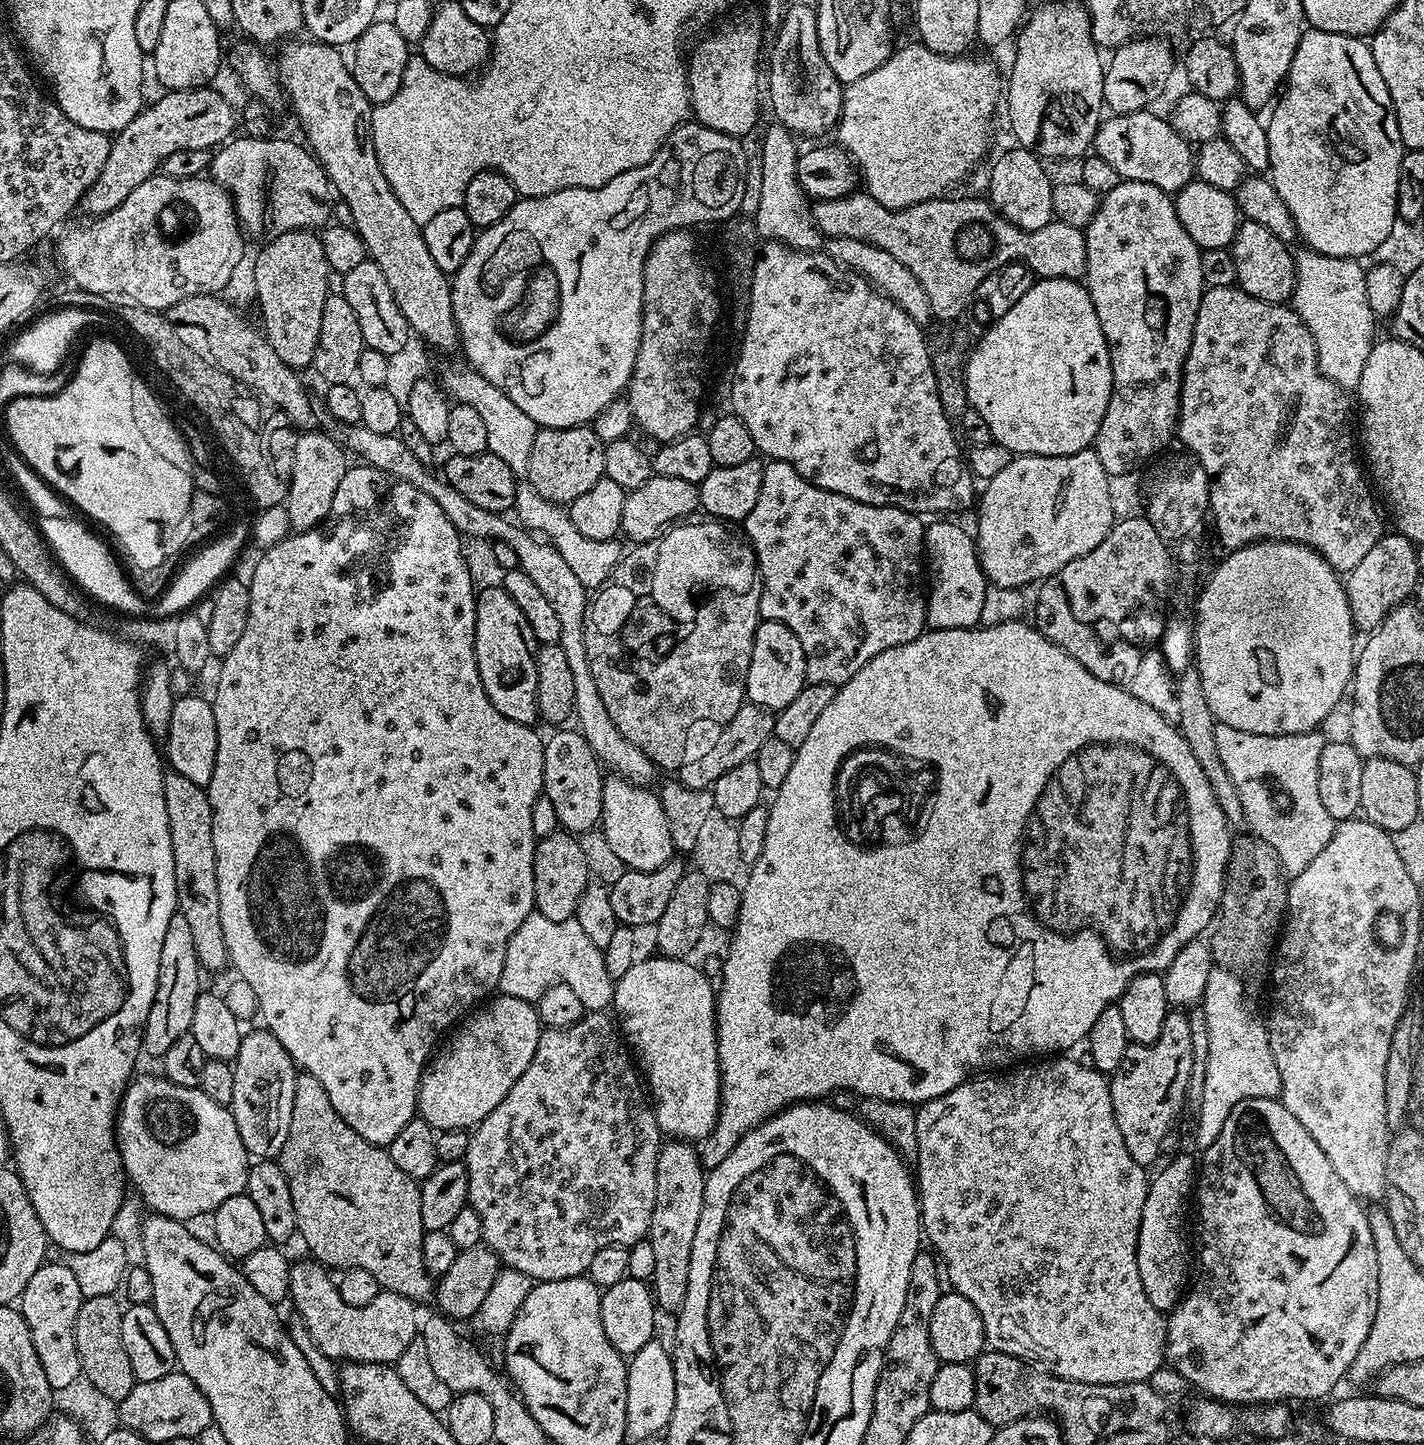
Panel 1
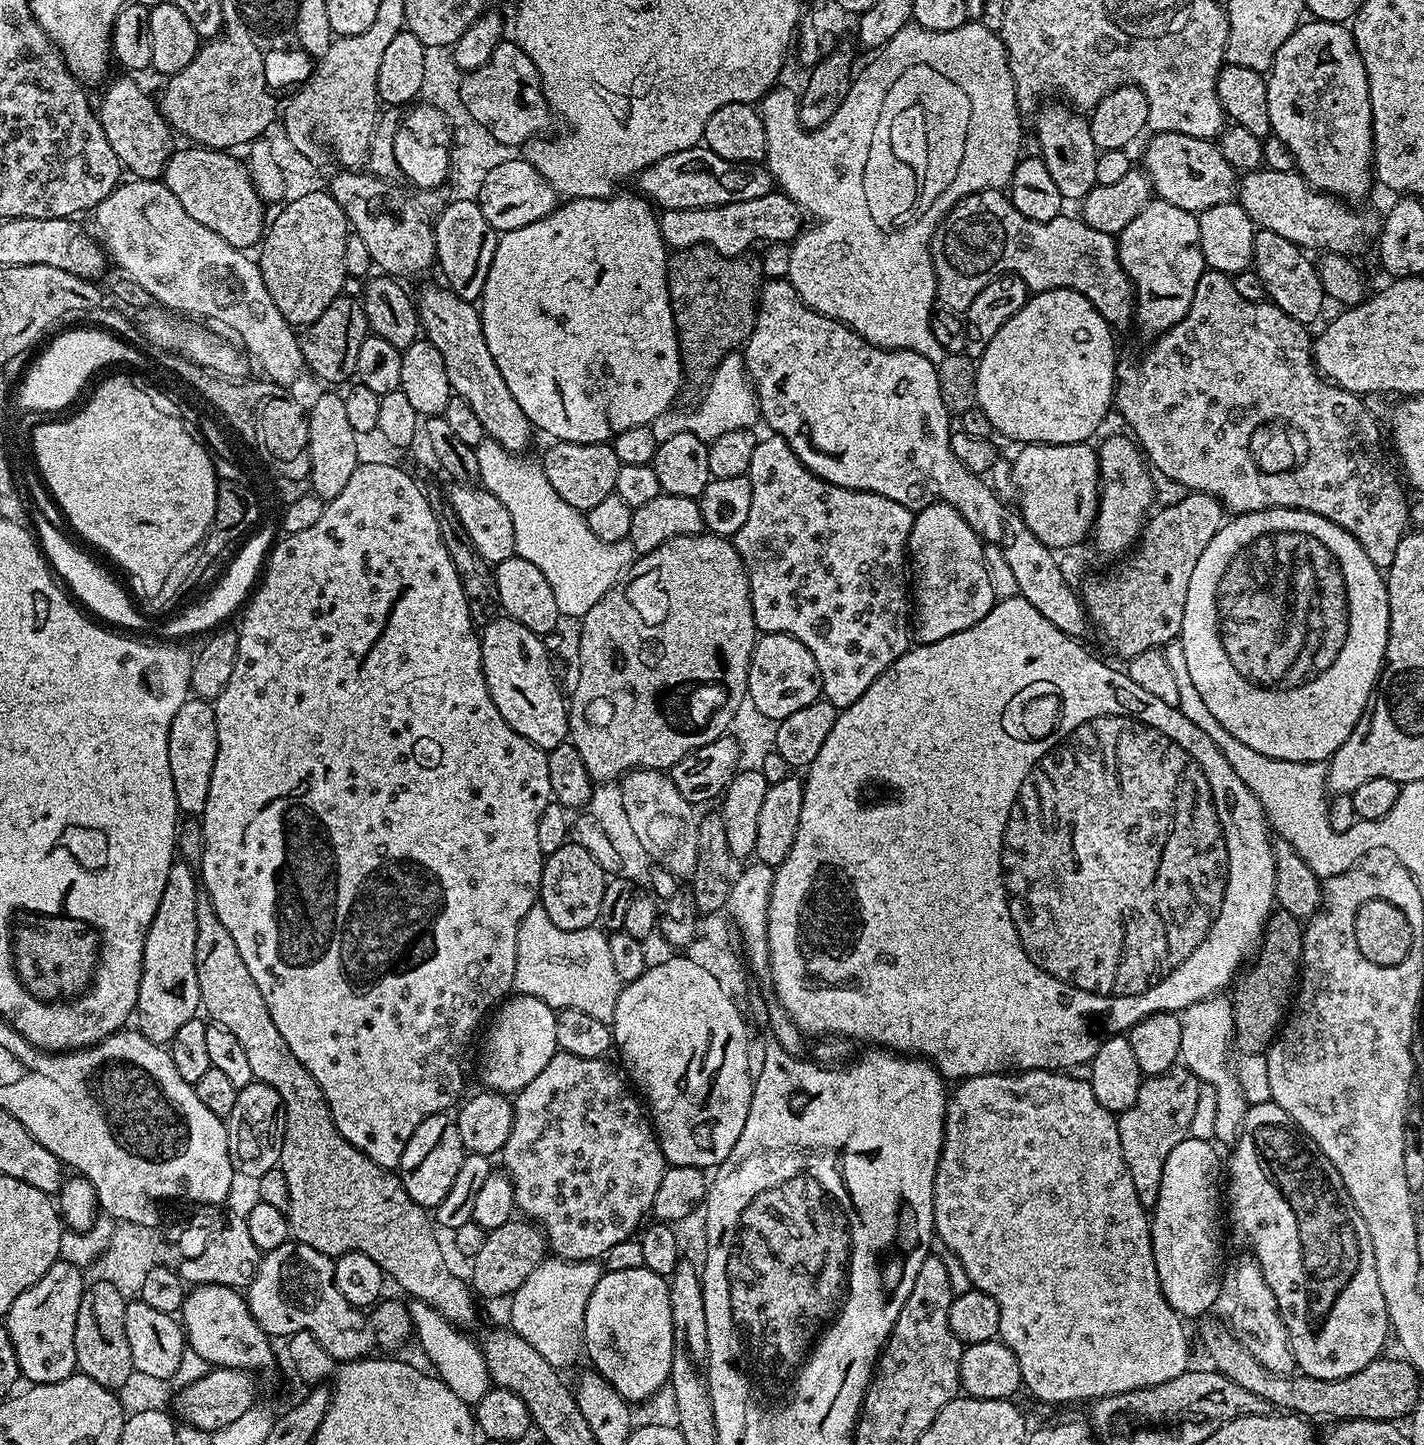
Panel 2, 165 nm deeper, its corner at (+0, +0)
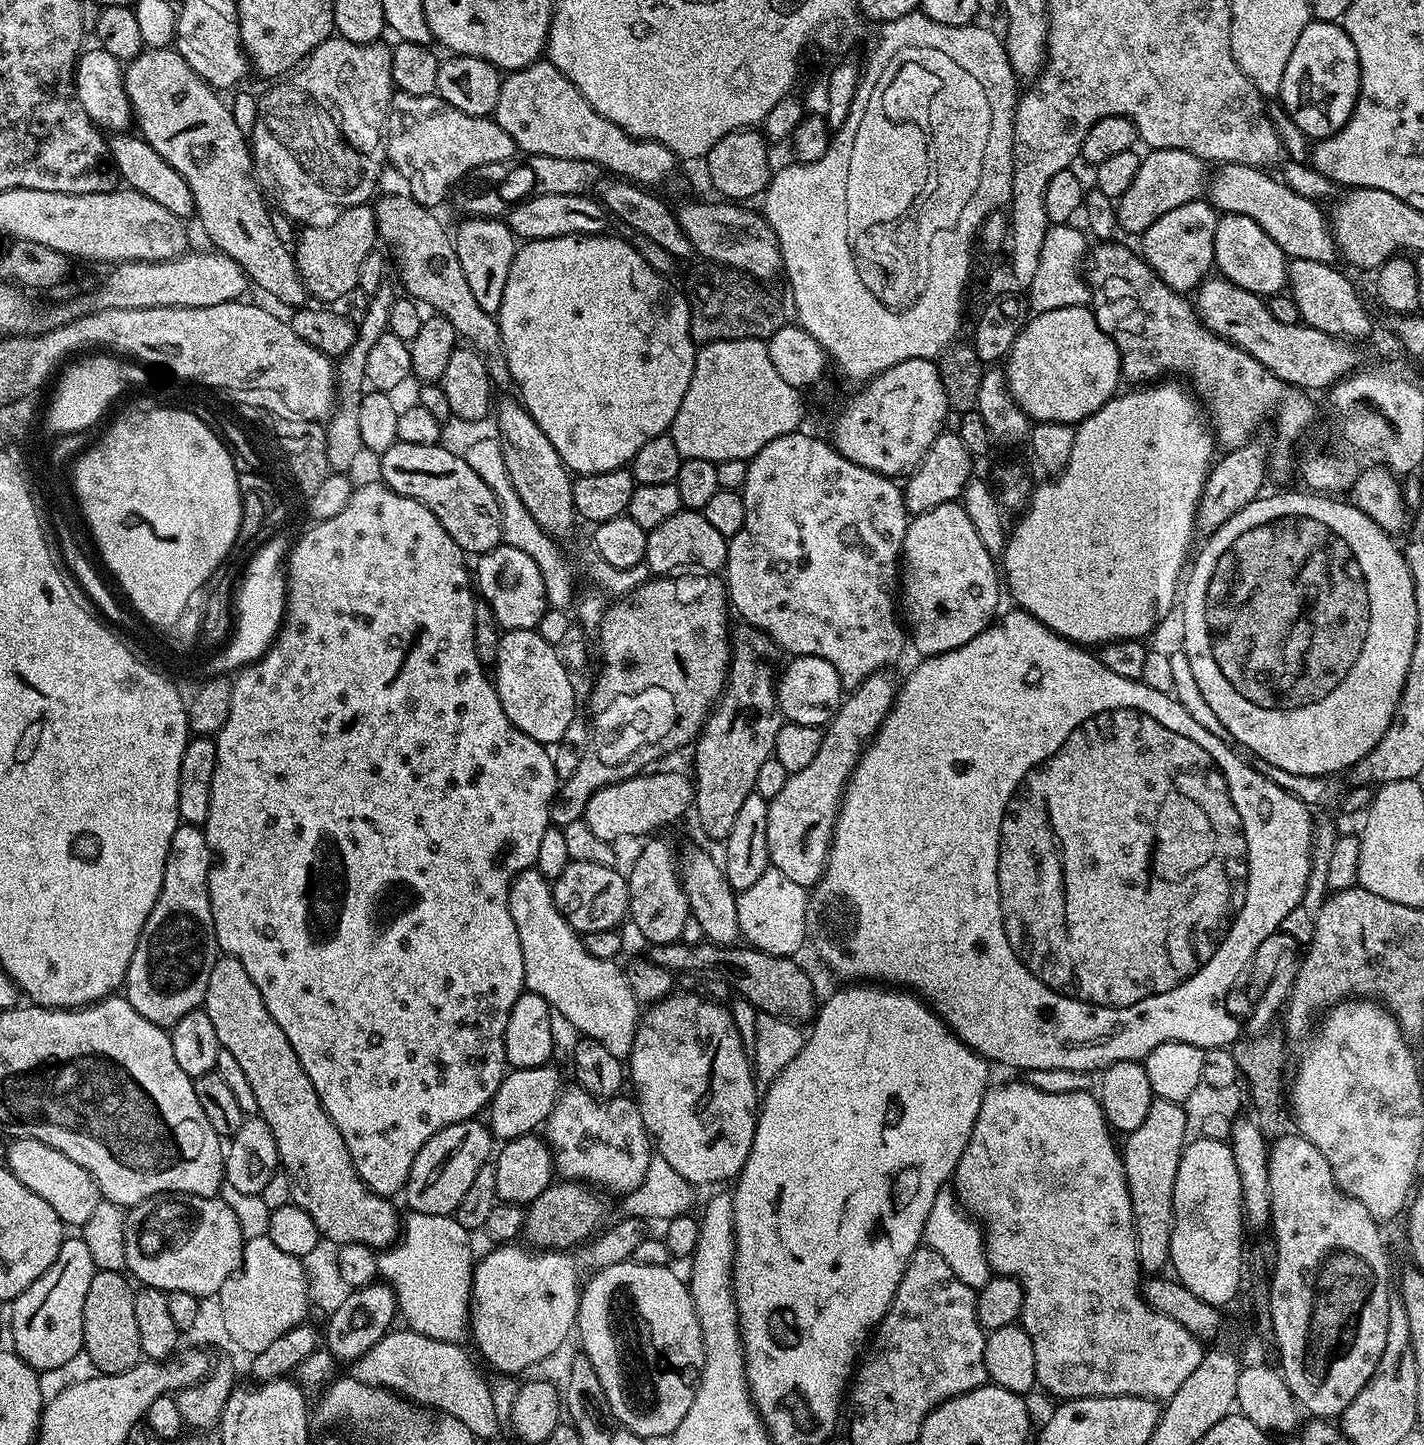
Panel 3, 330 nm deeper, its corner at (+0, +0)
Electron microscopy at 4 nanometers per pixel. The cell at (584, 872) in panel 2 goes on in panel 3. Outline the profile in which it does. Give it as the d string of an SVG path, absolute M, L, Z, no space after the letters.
M572 860L552 884L552 897L566 922L581 934L619 929L628 916L627 879L607 864Z

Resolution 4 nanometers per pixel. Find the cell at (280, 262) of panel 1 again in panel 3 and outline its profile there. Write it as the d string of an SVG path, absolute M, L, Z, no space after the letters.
M371 203L356 204L352 208L343 209L333 224L325 228L308 228L294 244L296 269L300 271L302 282L306 286L309 297L320 300L343 301L345 294L354 290L358 282L358 270L362 270L362 262L366 254L377 247L376 210Z

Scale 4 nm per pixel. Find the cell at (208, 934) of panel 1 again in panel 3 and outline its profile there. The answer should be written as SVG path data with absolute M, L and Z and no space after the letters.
M221 955L216 959L214 970L210 970L210 982L206 986L202 1010L218 1033L220 1047L234 1054L238 1066L242 1066L242 1074L246 1074L250 1082L250 1090L254 1090L256 1112L259 1119L264 1120L266 1126L270 1126L270 1134L274 1134L274 1142L280 1155L279 1167L290 1182L291 1203L306 1210L306 1214L314 1218L314 1226L318 1226L323 1239L333 1240L339 1246L362 1243L370 1249L383 1250L396 1244L402 1231L401 1213L396 1213L389 1197L374 1194L362 1182L350 1158L350 1150L342 1134L338 1134L338 1126L334 1126L330 1114L326 1114L318 1098L318 1090L314 1090L314 1082L310 1082L310 1074L302 1070L302 1062L298 1062L298 1054L294 1054L290 1038L286 1038L286 1034L282 1034L282 1026L278 1026L278 1022L270 1018L270 1010L266 1010L266 1002L262 1002L258 986L254 986L250 974L246 974L246 966L242 966L238 958Z

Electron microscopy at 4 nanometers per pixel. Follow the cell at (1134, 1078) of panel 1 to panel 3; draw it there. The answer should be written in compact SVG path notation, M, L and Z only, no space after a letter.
M1153 1099L1149 1113L1146 1114L1142 1126L1138 1130L1127 1133L1122 1140L1122 1159L1124 1173L1128 1183L1128 1193L1133 1204L1133 1222L1136 1231L1137 1262L1141 1269L1148 1274L1160 1274L1170 1264L1170 1238L1174 1226L1174 1178L1178 1178L1180 1156L1184 1153L1186 1137L1190 1131L1187 1115L1183 1104L1175 1104L1169 1100Z

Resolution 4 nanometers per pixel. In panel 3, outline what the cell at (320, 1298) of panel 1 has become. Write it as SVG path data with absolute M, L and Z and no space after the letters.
M266 1234L249 1237L244 1244L243 1262L239 1272L235 1272L220 1287L219 1295L226 1318L227 1331L236 1342L241 1353L253 1356L266 1350L275 1339L288 1333L294 1326L303 1323L307 1310L310 1310L308 1290L305 1287L304 1267L301 1261L274 1246Z

